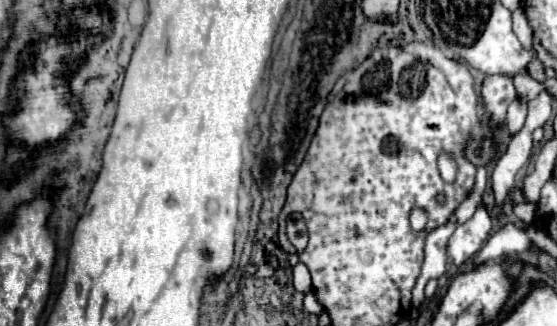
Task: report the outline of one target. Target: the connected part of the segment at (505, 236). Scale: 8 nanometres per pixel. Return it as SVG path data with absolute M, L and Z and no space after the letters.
M506 224L498 234L494 234L484 248L476 254L474 258L474 266L480 266L482 262L494 262L500 260L506 254L526 254L526 250L534 250L534 246L530 244L526 232L518 230L512 224Z

